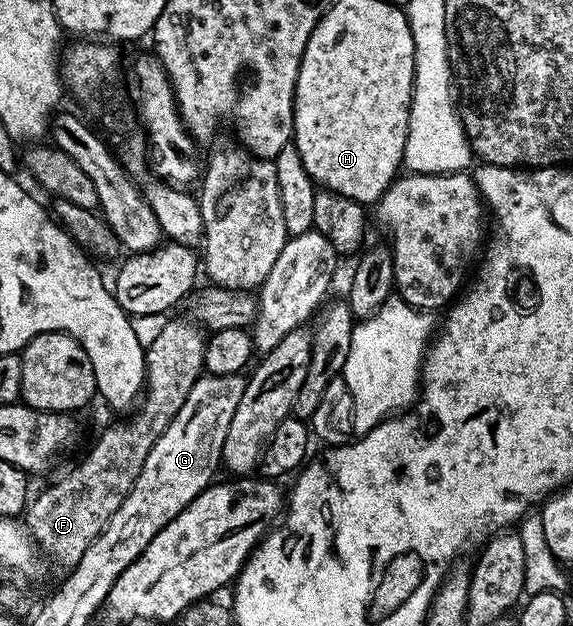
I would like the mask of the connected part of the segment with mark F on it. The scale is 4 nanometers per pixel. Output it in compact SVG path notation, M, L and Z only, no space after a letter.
M170 318L156 342L146 350L146 383L136 411L123 424L114 424L98 436L90 453L63 480L50 484L38 497L29 501L24 523L30 539L62 567L69 570L84 558L84 550L108 526L112 514L120 510L124 498L134 489L144 458L156 446L160 434L168 430L172 418L180 414L184 398L192 394L192 386L204 374L204 350L207 337L199 325L189 319Z

